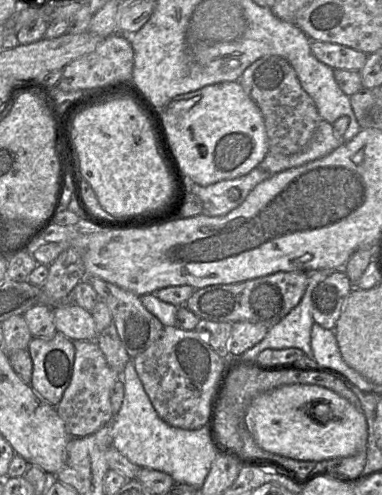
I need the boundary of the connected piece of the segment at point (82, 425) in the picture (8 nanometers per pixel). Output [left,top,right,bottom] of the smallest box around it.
[56,341,120,437]

